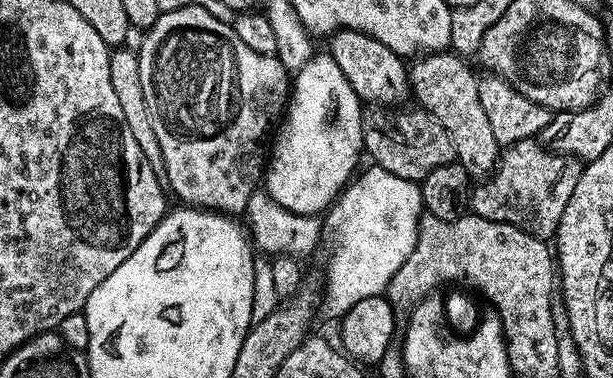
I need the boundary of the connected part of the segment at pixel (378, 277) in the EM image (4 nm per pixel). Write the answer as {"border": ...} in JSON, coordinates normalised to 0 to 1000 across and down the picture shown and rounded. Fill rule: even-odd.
{"border":[[[604,437],[594,452],[566,484],[563,505],[529,569],[535,632],[545,646],[538,653],[538,688],[532,696],[532,772],[522,780],[522,823],[545,849],[556,847],[568,817],[594,796],[594,786],[613,786],[628,772],[653,701],[659,701],[659,690],[666,690],[674,669],[682,635],[682,585],[692,566],[688,497],[677,476],[646,468],[646,458],[633,458],[633,447],[615,437]]]}

